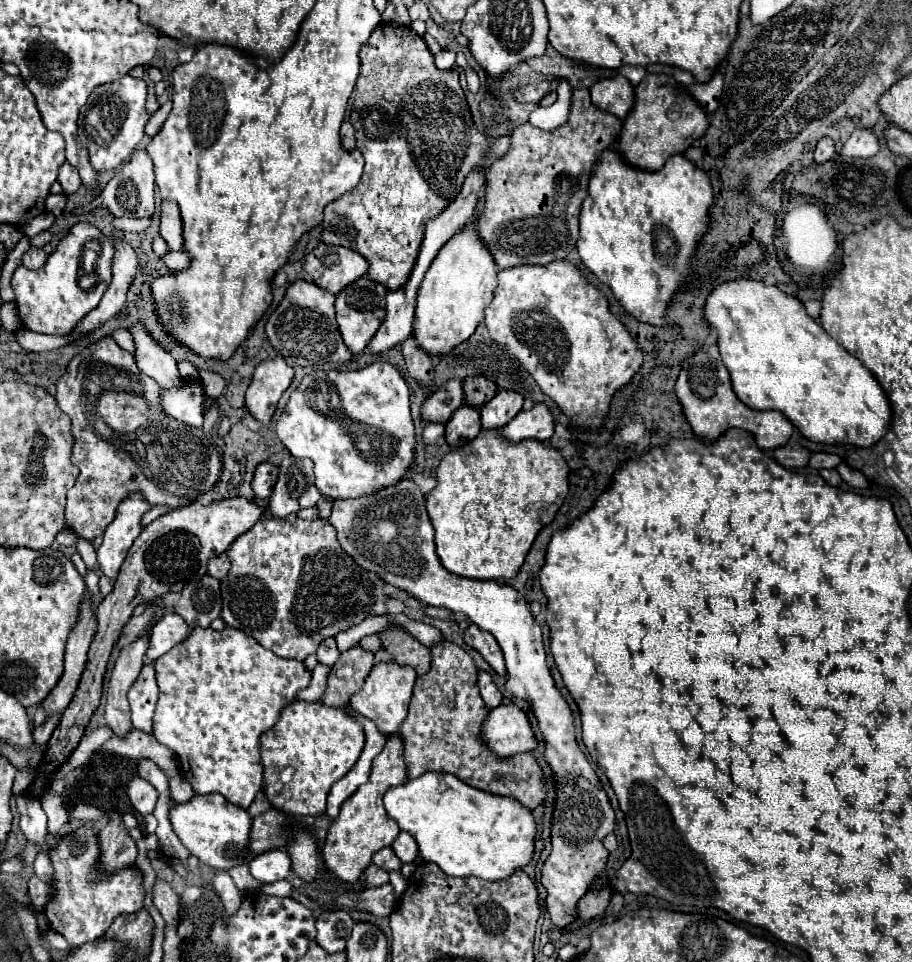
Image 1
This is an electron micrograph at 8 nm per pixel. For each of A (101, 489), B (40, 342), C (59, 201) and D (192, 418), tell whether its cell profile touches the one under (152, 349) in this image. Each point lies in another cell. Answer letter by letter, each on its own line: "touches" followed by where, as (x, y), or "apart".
A: touches (146, 373)
B: apart
C: apart
D: touches (173, 387)

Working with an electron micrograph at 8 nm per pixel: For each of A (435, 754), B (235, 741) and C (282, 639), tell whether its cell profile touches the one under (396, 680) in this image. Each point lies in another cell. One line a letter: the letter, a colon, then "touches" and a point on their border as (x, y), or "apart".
A: touches (409, 704)
B: apart
C: apart

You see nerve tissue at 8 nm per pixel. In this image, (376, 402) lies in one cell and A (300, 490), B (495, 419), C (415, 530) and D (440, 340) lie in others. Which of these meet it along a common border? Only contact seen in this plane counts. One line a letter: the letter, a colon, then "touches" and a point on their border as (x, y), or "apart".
A: touches (312, 470)
B: apart
C: touches (370, 494)
D: apart

